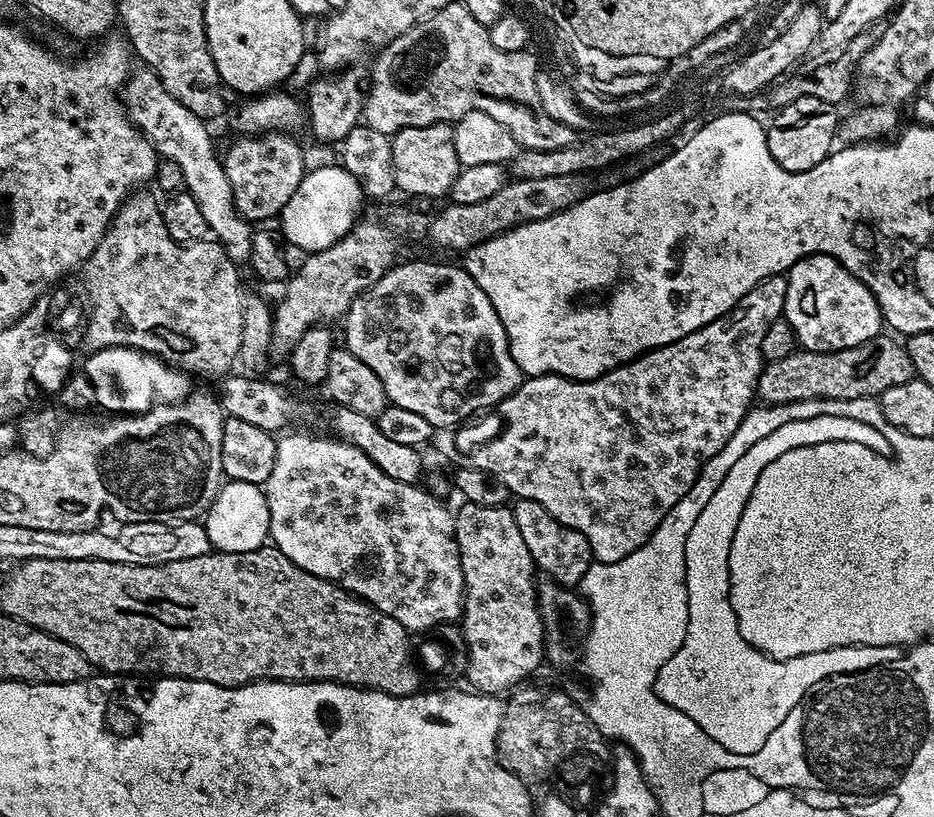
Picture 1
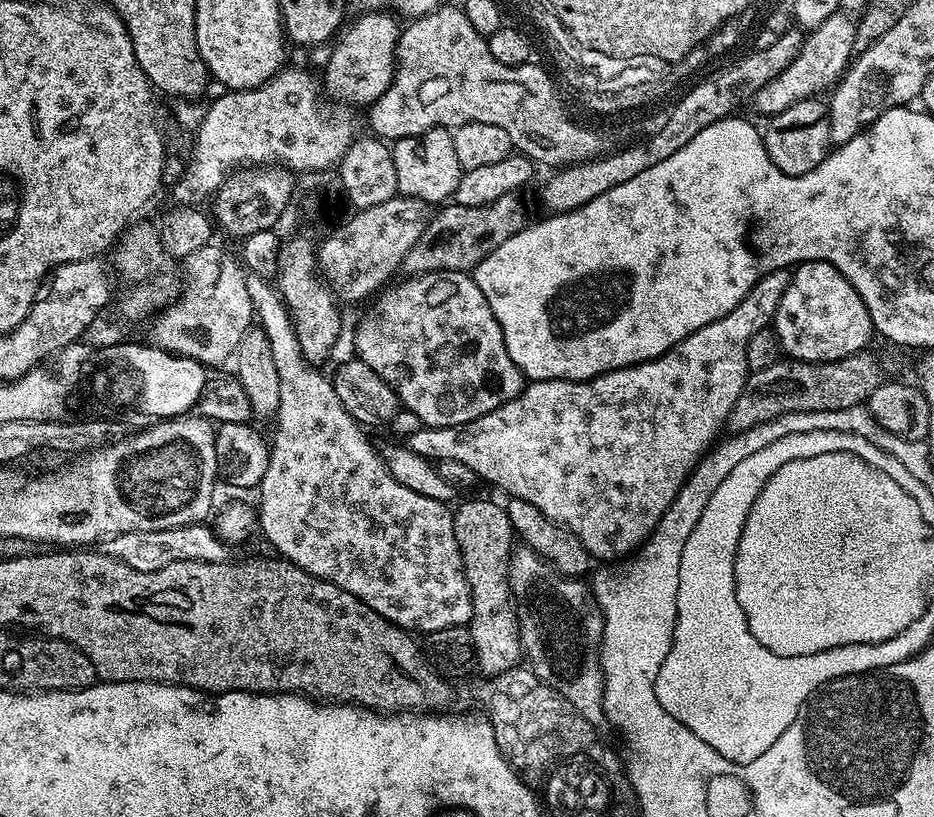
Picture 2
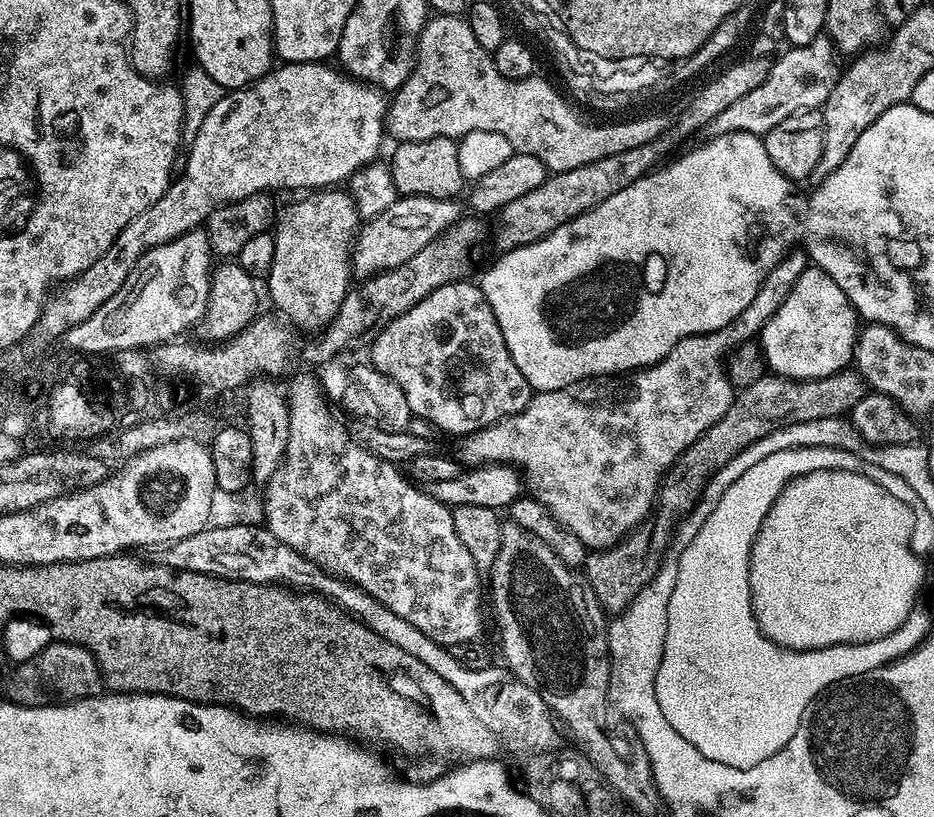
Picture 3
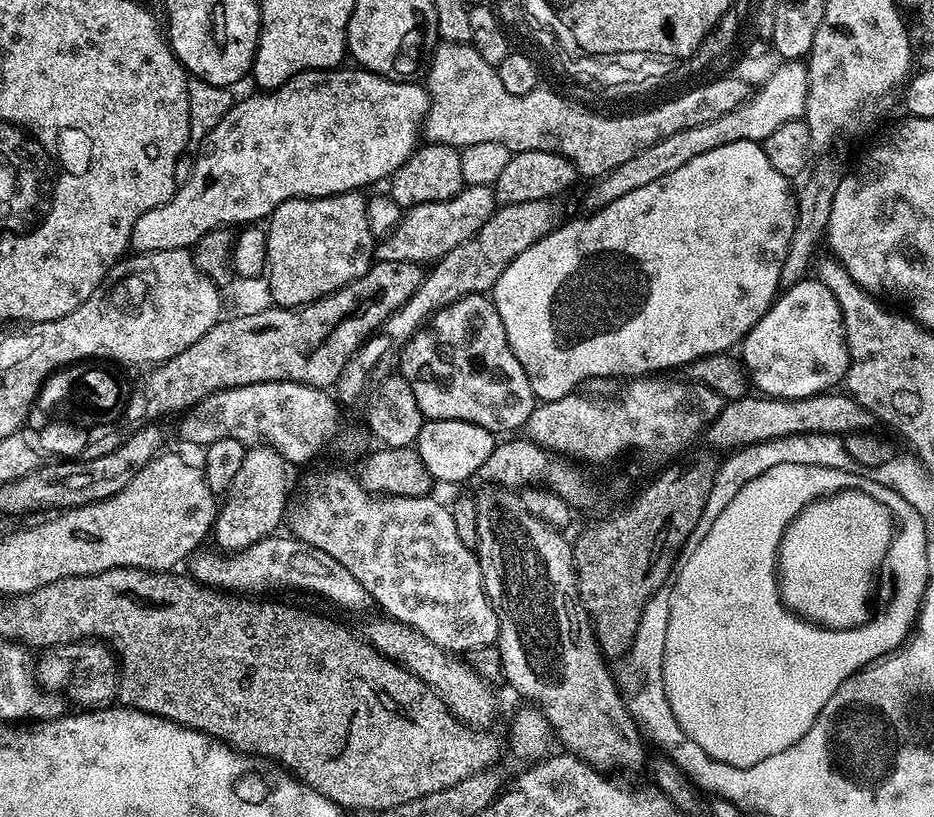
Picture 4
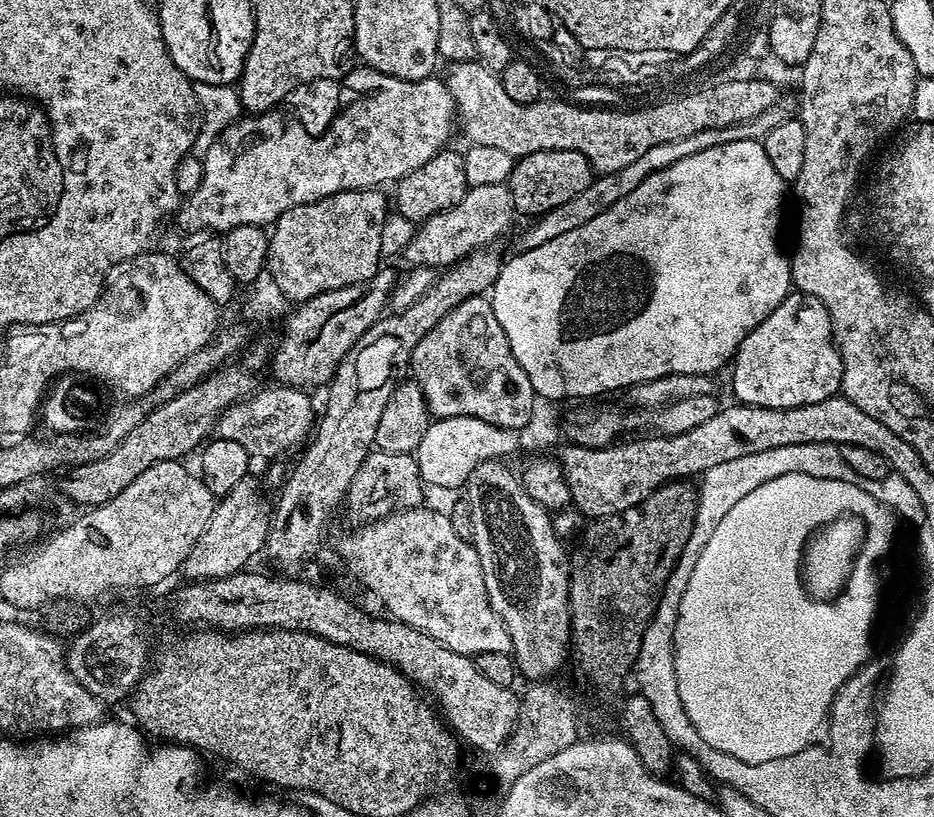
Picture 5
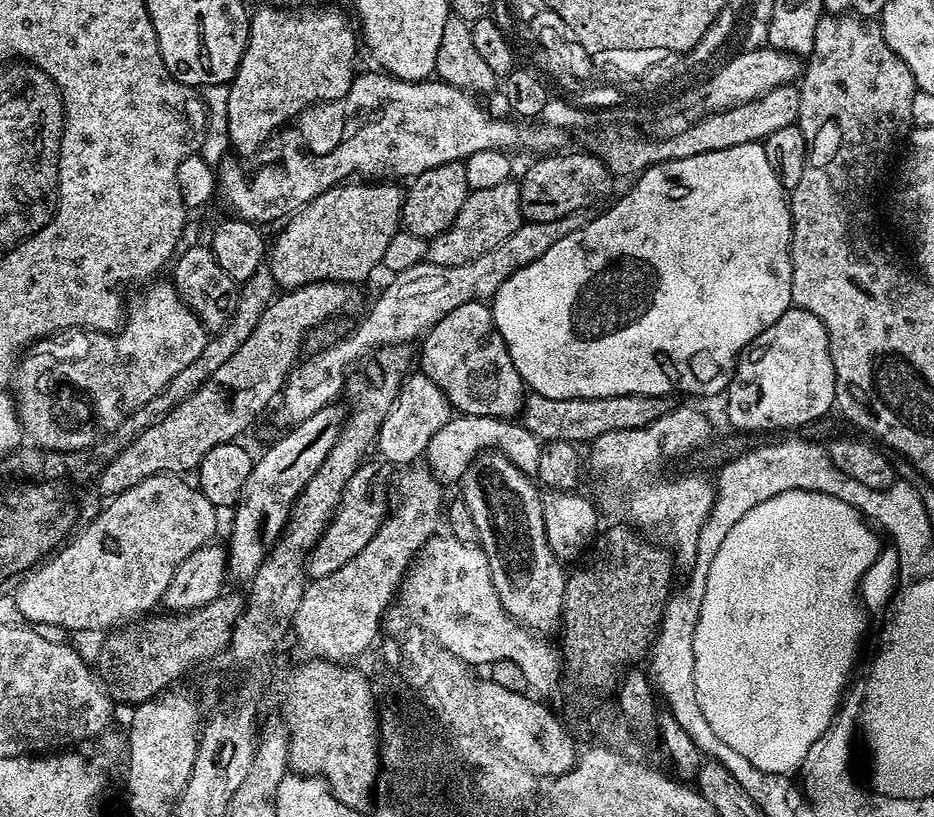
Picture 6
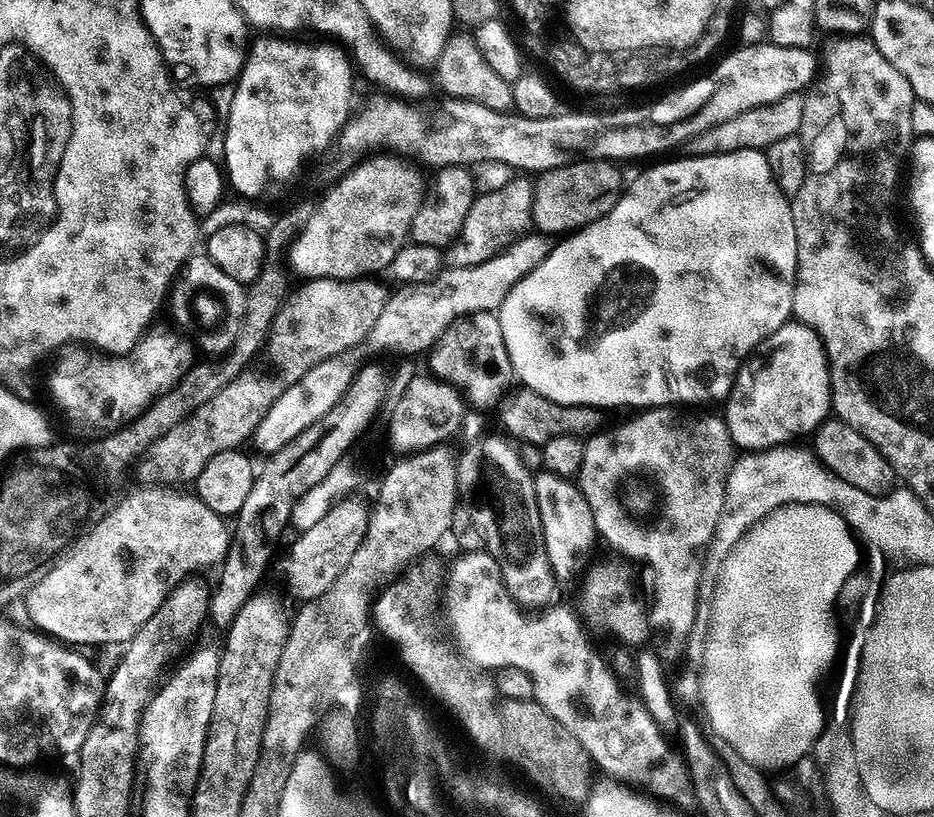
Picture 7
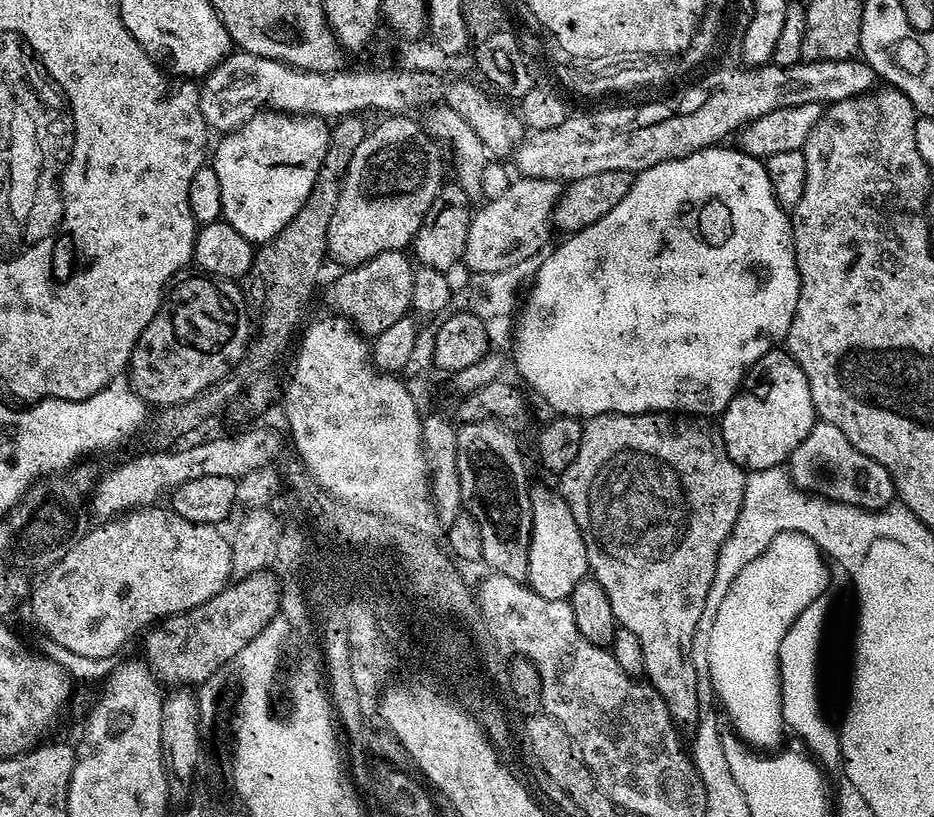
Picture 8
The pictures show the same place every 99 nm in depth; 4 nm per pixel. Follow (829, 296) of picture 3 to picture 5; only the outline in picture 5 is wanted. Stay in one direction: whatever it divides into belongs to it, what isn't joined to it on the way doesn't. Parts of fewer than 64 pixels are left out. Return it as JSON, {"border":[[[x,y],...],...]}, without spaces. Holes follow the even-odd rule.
{"border":[[[789,291],[788,297],[740,343],[731,368],[735,399],[755,408],[794,408],[837,395],[844,367],[826,306],[810,294]]]}

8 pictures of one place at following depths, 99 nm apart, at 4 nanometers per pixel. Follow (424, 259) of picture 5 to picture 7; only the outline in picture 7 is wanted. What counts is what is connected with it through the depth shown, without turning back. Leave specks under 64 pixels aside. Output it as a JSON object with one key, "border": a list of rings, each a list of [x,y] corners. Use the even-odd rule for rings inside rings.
{"border":[[[513,178],[506,182],[506,186],[502,186],[502,190],[479,193],[470,206],[470,214],[466,214],[466,222],[462,222],[460,235],[443,253],[443,263],[450,268],[478,266],[494,258],[504,248],[509,248],[520,236],[525,235],[532,228],[533,187],[531,179]]]}

